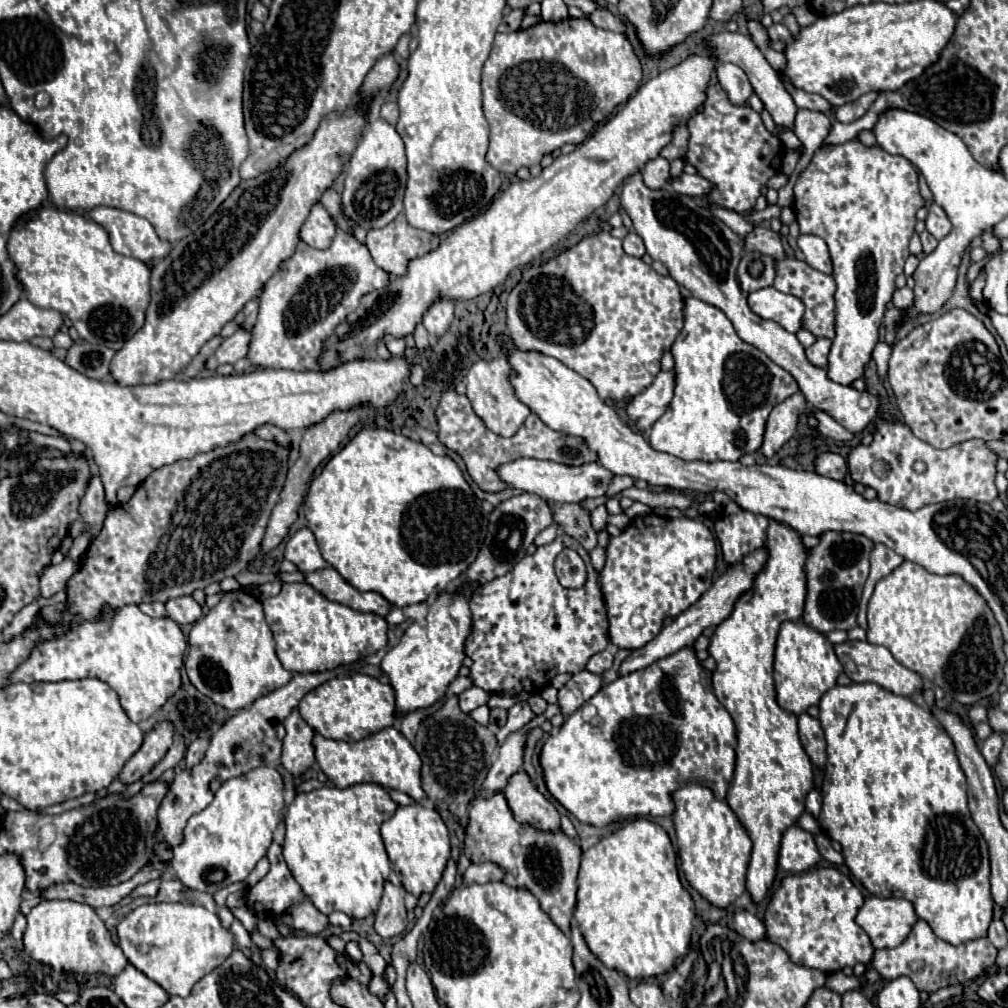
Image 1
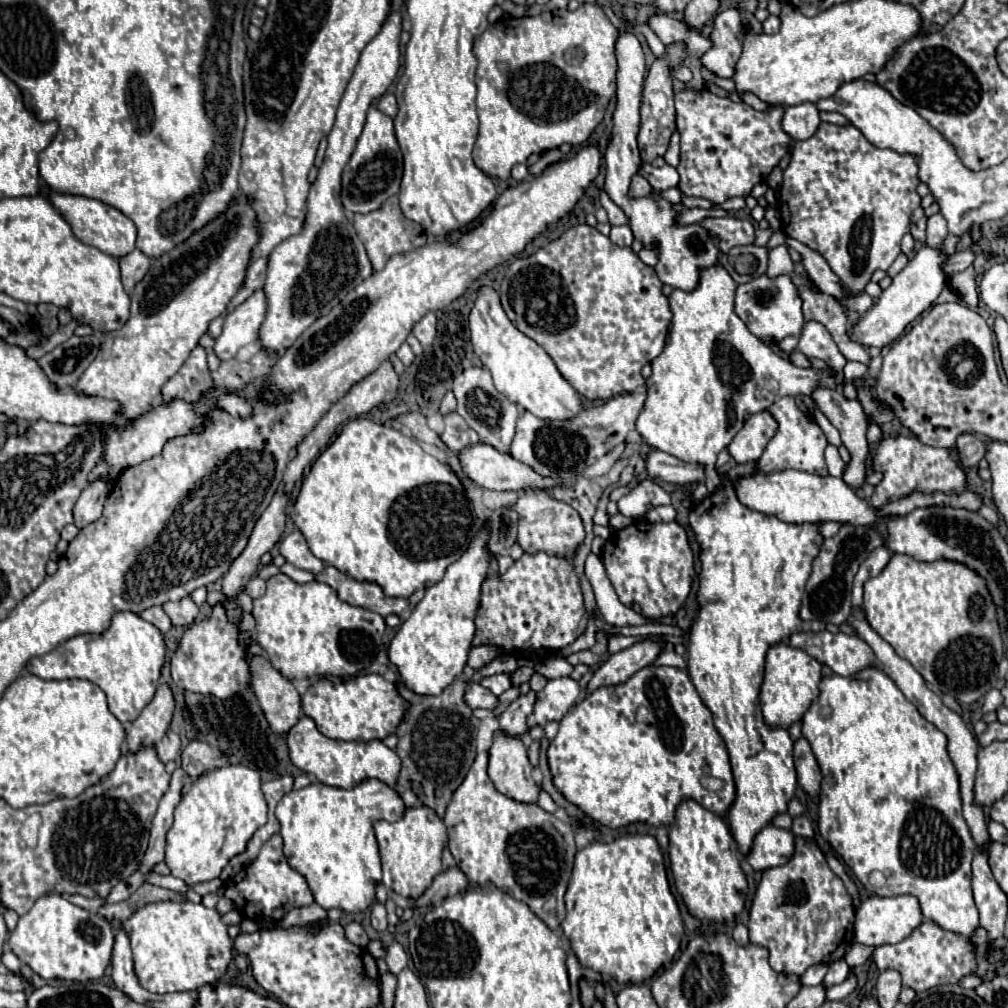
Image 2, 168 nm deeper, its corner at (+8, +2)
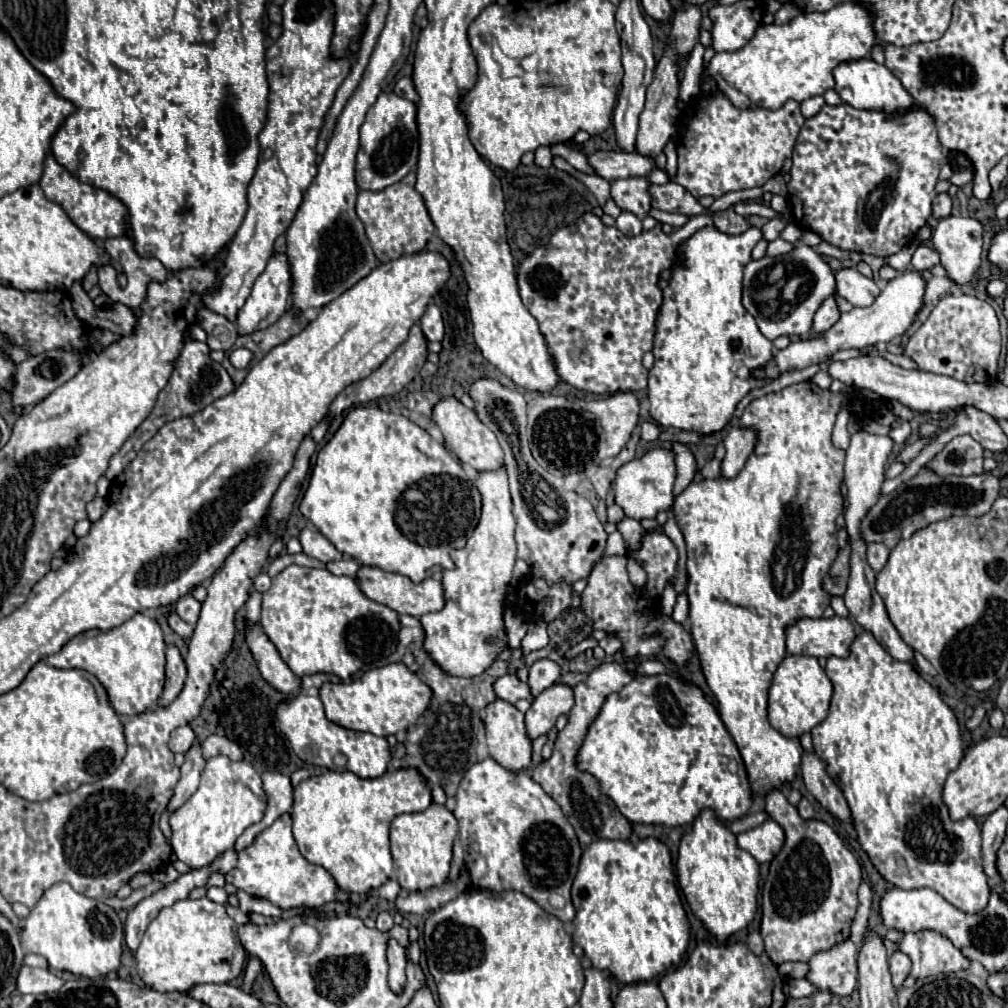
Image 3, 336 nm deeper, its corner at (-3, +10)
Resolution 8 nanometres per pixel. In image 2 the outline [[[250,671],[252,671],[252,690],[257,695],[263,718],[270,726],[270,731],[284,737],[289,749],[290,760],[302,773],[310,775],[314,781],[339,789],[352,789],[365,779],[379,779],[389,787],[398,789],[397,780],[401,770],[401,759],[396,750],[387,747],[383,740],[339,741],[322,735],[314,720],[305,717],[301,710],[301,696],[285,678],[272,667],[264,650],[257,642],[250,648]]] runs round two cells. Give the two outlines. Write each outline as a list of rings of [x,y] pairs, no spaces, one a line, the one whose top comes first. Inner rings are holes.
[[[254,641],[251,645],[250,653],[250,671],[252,671],[253,676],[251,688],[255,692],[255,695],[257,695],[257,700],[259,700],[259,705],[264,713],[263,718],[268,722],[270,731],[285,737],[291,731],[292,727],[298,723],[301,715],[303,715],[301,696],[289,678],[283,677],[277,669],[272,667],[264,650],[260,645],[257,645],[257,642]]]
[[[301,715],[298,723],[284,737],[289,749],[290,760],[302,773],[314,781],[339,789],[352,789],[365,779],[379,779],[389,787],[398,789],[397,780],[401,770],[401,759],[396,750],[387,747],[383,740],[339,741],[322,735],[314,720]]]

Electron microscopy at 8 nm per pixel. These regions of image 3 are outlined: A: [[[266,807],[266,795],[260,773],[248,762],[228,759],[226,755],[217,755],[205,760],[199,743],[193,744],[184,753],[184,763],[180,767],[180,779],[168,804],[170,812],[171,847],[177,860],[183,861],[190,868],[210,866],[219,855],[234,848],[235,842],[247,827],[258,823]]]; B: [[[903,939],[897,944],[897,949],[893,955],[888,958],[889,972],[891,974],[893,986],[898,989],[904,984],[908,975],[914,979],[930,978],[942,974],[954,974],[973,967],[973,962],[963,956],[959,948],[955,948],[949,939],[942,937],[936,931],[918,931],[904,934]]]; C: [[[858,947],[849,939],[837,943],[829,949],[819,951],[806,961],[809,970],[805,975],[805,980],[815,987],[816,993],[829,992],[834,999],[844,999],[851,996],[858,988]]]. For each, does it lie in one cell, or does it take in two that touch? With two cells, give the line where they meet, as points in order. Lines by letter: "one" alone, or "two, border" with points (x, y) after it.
A: two, border (206, 760), (203, 770), (199, 775), (197, 788), (177, 808), (170, 812)
B: two, border (897, 948), (909, 957), (911, 962), (910, 974)
C: one

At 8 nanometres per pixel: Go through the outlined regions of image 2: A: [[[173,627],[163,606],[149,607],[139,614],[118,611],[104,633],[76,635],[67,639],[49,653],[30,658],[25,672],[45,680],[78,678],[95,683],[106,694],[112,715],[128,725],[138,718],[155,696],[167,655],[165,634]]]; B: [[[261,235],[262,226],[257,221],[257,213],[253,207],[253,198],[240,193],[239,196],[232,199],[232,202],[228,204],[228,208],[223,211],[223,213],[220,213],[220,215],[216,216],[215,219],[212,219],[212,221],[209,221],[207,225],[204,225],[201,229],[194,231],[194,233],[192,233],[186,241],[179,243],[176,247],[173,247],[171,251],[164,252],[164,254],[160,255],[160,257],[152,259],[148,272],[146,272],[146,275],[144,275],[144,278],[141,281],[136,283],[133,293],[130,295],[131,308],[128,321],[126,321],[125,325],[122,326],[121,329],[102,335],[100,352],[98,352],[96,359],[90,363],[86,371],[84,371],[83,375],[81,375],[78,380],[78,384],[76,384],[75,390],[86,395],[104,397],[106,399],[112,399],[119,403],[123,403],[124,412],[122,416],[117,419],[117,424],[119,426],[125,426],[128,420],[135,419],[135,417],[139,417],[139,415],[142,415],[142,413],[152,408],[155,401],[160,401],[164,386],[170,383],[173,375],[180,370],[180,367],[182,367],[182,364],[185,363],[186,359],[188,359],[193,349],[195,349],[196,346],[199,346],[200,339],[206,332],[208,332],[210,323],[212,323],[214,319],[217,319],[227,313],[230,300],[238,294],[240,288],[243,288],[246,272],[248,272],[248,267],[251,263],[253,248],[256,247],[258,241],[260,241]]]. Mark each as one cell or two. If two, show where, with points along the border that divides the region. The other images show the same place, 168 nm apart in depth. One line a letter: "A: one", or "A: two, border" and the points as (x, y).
A: two, border (138, 615), (154, 624), (164, 634)
B: one

